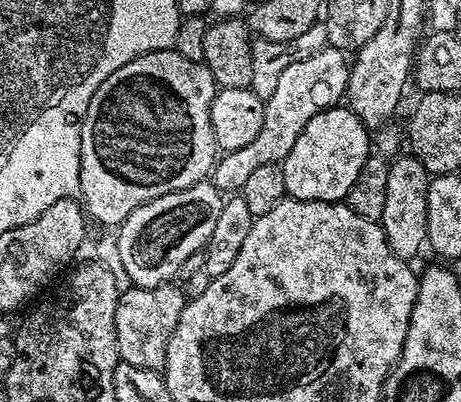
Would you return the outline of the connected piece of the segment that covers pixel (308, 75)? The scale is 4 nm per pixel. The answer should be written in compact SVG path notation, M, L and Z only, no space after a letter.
M330 45L323 51L313 53L313 57L305 57L305 61L289 65L289 69L281 73L273 97L264 102L265 121L261 125L261 133L257 133L257 137L253 137L245 149L228 151L216 162L213 182L220 192L242 192L245 180L260 165L282 163L289 149L293 149L297 137L301 137L301 129L305 129L305 125L309 125L317 113L328 111L346 96L350 72L348 56Z

